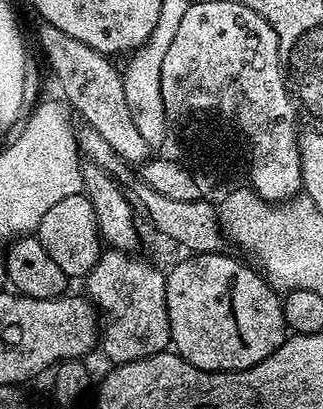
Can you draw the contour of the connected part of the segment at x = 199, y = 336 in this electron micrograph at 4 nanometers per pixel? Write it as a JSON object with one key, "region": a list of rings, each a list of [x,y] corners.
{"region":[[[222,251],[188,255],[188,260],[173,265],[171,273],[168,271],[165,276],[174,351],[193,366],[204,368],[206,372],[236,372],[249,366],[257,366],[257,362],[269,358],[273,350],[283,345],[285,339],[280,293],[272,289],[251,264],[252,269],[231,256],[223,255]]]}

